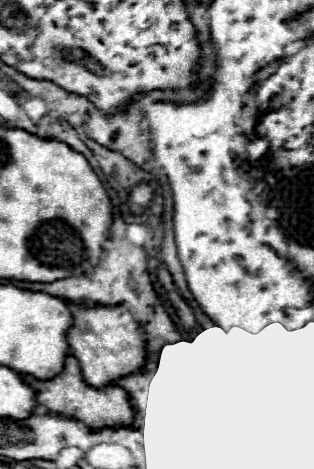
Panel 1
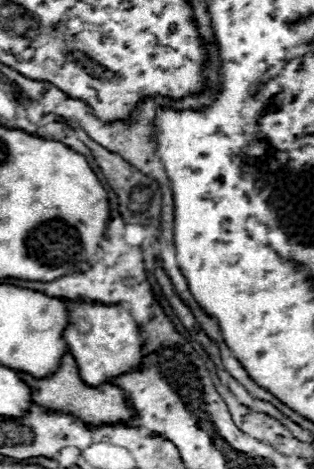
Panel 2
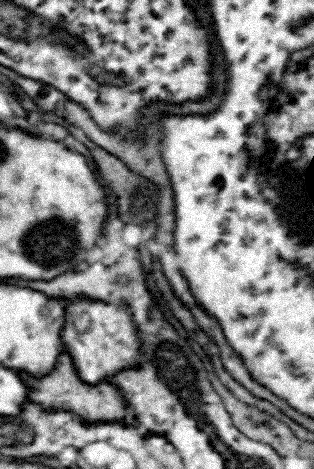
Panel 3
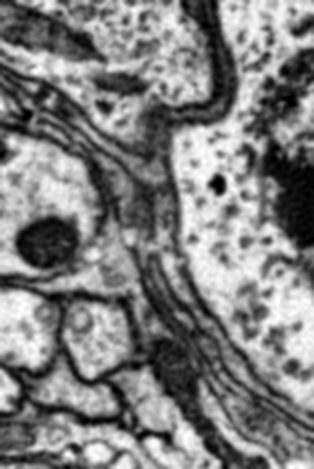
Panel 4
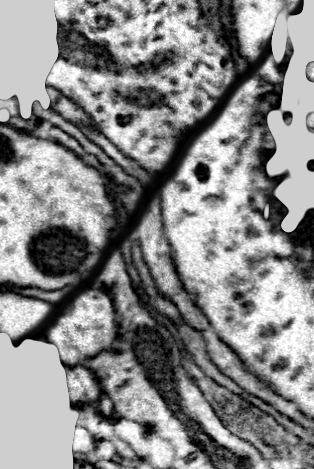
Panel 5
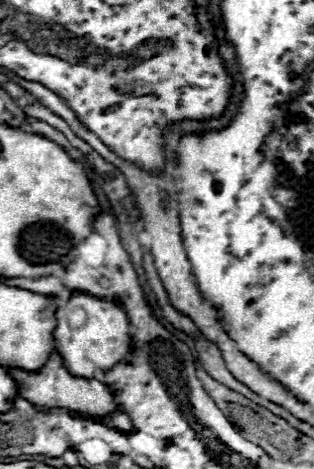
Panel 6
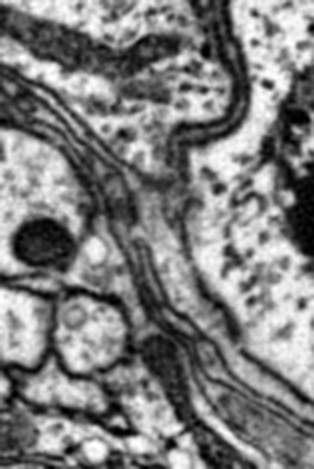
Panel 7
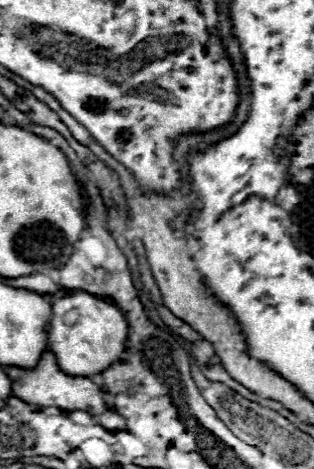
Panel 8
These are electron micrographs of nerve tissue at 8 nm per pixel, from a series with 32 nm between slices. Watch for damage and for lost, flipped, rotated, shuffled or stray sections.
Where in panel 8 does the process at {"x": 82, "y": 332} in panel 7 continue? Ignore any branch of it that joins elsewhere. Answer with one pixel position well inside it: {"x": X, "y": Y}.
{"x": 89, "y": 348}

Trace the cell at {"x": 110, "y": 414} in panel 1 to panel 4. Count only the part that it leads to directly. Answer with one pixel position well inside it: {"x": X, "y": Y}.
{"x": 61, "y": 388}

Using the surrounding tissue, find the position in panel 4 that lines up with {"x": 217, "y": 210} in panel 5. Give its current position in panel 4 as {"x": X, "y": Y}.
{"x": 232, "y": 222}

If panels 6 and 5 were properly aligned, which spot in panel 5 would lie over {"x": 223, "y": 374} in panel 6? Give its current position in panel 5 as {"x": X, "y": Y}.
{"x": 208, "y": 365}

